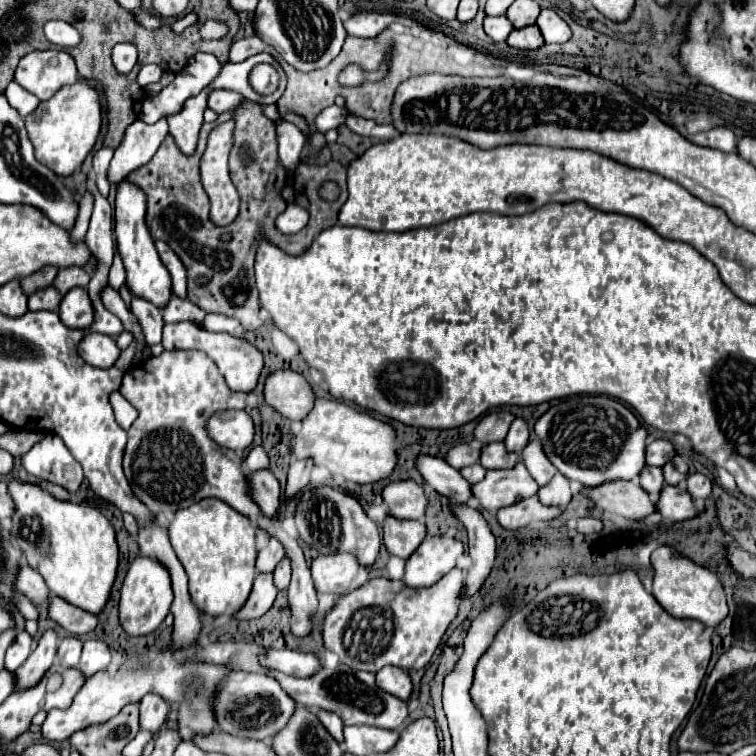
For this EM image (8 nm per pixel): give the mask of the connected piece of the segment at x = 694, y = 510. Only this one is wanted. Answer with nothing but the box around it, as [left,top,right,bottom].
[655,486,703,522]

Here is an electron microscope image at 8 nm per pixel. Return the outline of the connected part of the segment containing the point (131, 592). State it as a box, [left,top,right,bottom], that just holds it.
[119,554,173,636]

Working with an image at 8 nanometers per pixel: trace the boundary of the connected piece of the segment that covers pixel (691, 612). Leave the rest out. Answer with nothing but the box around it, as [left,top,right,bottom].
[651,546,727,626]

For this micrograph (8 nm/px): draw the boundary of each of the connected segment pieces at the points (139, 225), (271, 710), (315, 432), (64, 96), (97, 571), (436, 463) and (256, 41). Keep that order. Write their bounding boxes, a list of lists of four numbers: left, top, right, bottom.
[[115,180,173,308],[213,672,297,742],[293,398,397,484],[25,80,103,176],[9,480,119,616],[417,456,473,504],[229,36,277,63]]

